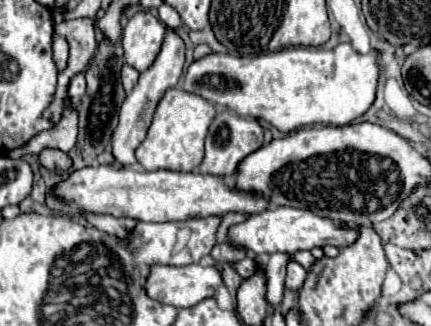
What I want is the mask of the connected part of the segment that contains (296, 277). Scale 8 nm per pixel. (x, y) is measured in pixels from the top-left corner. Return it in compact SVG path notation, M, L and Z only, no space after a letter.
M298 262L288 264L288 274L286 274L286 288L288 290L300 290L306 280L306 270Z

